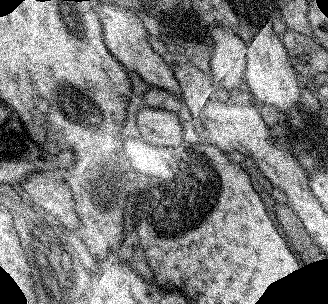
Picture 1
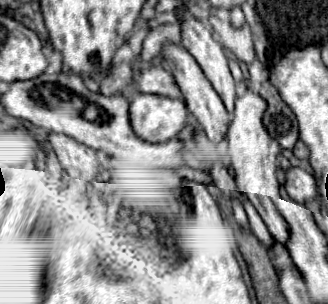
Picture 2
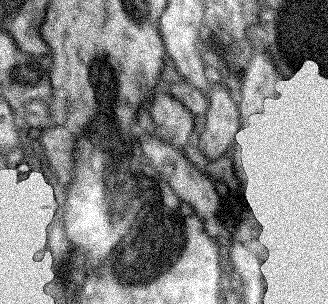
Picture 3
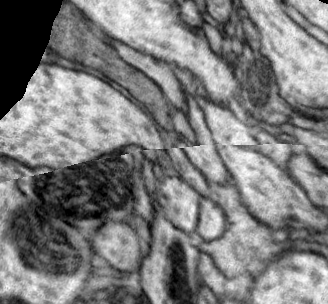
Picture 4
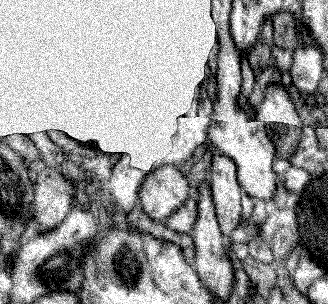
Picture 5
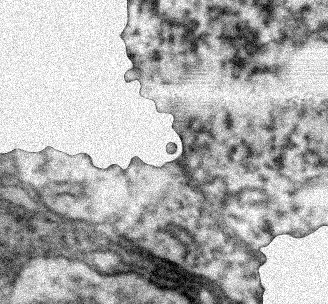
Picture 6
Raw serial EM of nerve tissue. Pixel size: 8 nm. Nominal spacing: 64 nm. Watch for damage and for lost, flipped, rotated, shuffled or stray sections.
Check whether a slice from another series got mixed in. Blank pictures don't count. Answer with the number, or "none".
6

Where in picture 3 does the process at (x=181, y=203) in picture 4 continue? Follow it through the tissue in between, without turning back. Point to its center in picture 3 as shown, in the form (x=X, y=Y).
(x=174, y=124)

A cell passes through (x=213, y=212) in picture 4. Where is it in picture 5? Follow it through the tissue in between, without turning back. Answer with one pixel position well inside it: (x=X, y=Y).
(x=182, y=221)

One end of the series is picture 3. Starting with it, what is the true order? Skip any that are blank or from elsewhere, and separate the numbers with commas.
3, 1, 5, 2, 4

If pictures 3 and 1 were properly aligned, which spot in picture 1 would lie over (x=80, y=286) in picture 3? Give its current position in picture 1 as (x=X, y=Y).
(x=144, y=257)

